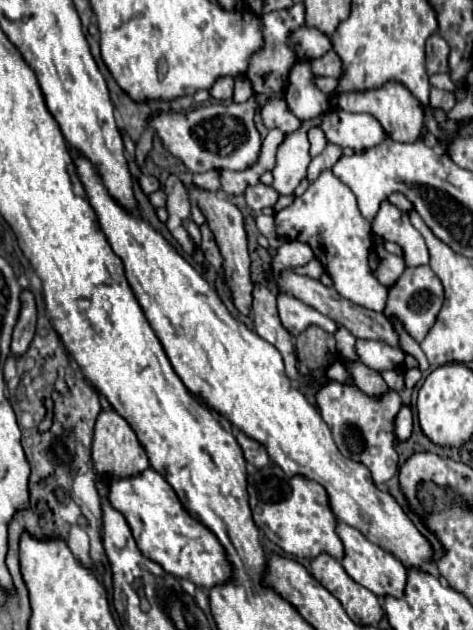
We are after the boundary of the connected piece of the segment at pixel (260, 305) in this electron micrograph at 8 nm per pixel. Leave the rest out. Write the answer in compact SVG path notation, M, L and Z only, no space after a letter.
M255 284L255 288L253 288L253 306L251 306L251 312L255 314L255 332L281 352L283 362L285 362L285 372L287 372L287 376L291 380L309 382L307 376L301 376L295 370L295 346L293 346L293 338L281 326L275 302L277 302L277 298L275 298L275 294L267 286Z

